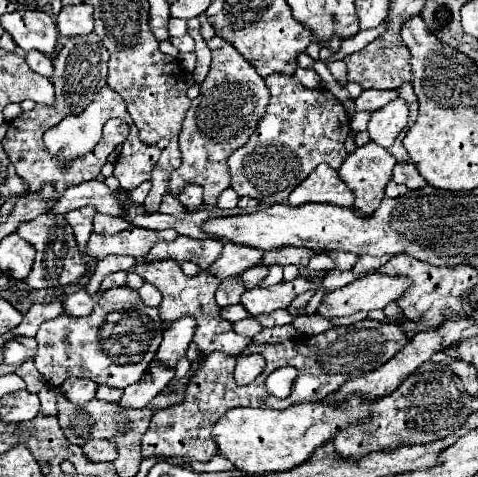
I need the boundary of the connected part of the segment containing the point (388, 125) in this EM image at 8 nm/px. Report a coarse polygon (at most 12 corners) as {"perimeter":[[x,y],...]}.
{"perimeter":[[401,98],[375,110],[371,140],[389,148],[407,126],[409,108]]}

